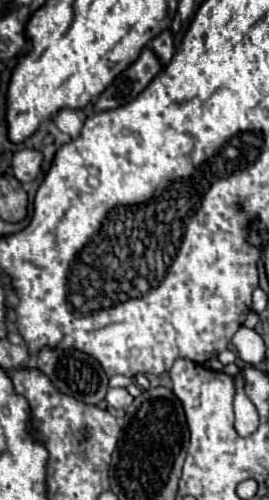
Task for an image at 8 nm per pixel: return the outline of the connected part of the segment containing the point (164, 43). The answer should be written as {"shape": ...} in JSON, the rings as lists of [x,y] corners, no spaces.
{"shape":[[[170,29],[162,31],[158,37],[154,37],[154,39],[150,41],[150,49],[158,55],[162,67],[166,67],[166,65],[170,63],[172,55],[174,55],[174,43],[172,43],[172,41],[174,41],[174,39],[172,39],[172,31],[170,31]]]}

